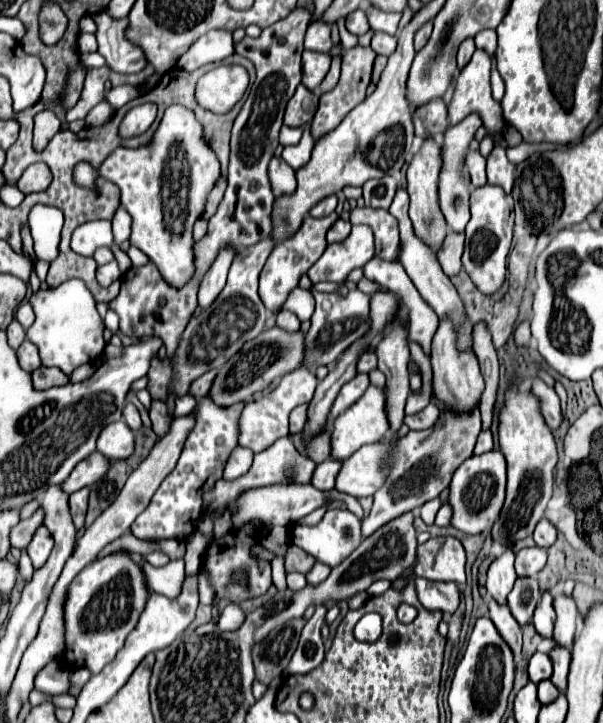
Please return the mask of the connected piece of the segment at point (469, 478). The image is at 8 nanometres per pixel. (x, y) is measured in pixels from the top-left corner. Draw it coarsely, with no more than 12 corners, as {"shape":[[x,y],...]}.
{"shape":[[500,451],[452,475],[450,525],[488,533],[506,497]]}

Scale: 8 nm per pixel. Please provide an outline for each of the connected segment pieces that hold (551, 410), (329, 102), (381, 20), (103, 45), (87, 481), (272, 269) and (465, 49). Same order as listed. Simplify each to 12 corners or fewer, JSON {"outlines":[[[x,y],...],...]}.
{"outlines":[[[542,379],[532,381],[542,415],[552,431],[562,425],[560,397]],[[344,51],[338,85],[320,97],[310,133],[320,139],[366,99],[376,51]],[[368,5],[366,17],[372,31],[396,35],[400,13],[384,13]],[[106,11],[98,25],[98,53],[116,73],[140,73],[148,61],[126,39],[128,17]],[[94,451],[74,467],[64,491],[74,493],[108,473],[112,461]],[[308,215],[272,249],[260,299],[278,313],[298,279],[320,259],[338,219]],[[474,39],[462,41],[458,49],[458,69],[470,61]]]}

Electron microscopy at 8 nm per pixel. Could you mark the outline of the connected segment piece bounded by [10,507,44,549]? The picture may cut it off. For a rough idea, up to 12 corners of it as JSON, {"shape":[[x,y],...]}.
{"shape":[[44,509],[20,521],[10,535],[16,549],[28,547],[36,529],[44,525]]}

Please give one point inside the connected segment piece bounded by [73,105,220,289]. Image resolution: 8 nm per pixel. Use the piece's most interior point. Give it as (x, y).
(164, 186)

